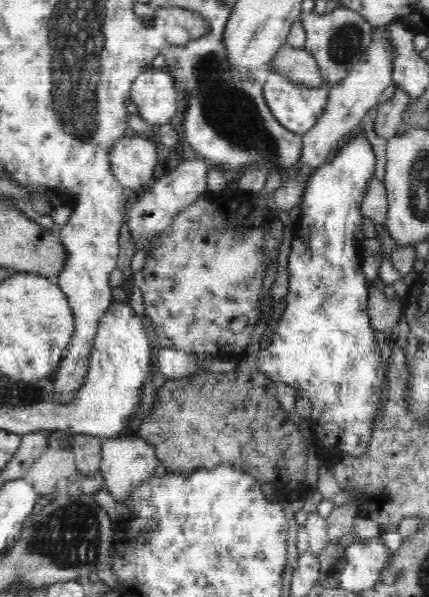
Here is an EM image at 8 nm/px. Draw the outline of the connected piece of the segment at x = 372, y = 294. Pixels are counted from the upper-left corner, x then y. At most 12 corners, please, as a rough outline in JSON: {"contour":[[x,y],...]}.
{"contour":[[368,281],[371,328],[393,329],[403,318],[401,299],[388,300]]}

